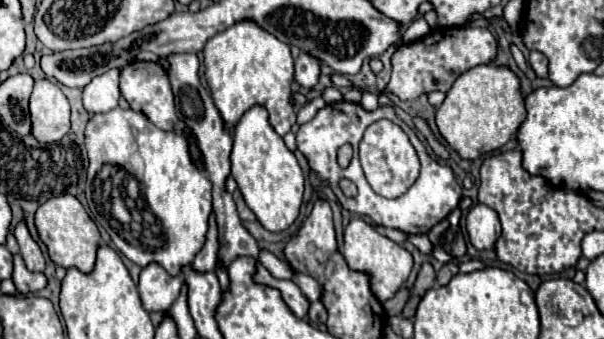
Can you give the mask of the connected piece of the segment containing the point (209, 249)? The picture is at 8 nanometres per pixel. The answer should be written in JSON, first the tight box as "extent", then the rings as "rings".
{"extent":[193,214,219,272],"rings":[[[215,214],[209,216],[209,230],[207,230],[207,238],[203,248],[199,250],[199,254],[193,260],[193,268],[199,268],[201,272],[205,270],[213,270],[217,264],[217,250],[219,250],[219,242],[217,242],[217,224],[215,224]]]}

